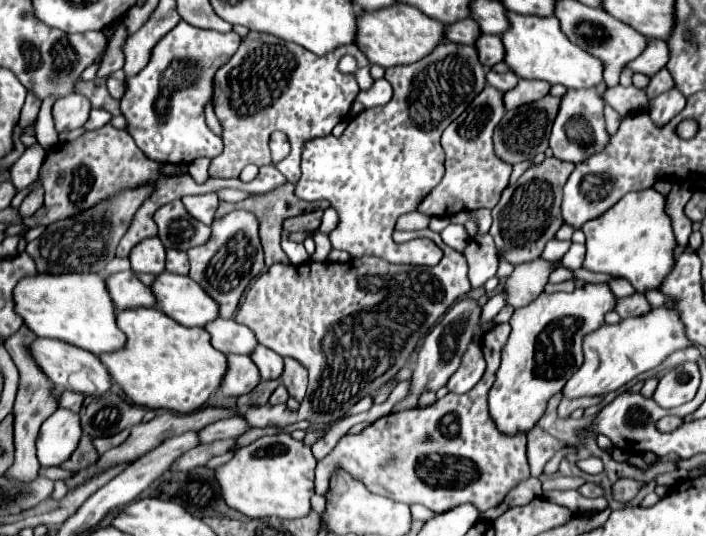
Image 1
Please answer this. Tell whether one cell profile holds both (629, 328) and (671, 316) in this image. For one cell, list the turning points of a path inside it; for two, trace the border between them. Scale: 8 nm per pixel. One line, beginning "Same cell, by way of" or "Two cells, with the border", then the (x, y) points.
Same cell, by way of (649, 332)

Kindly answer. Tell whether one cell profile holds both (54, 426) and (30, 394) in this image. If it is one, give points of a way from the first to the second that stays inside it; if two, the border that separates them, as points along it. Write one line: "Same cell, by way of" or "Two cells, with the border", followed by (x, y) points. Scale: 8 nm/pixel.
Two cells, with the border (40, 466), (36, 454), (36, 440), (39, 436), (41, 425), (53, 413), (55, 413), (58, 407)

